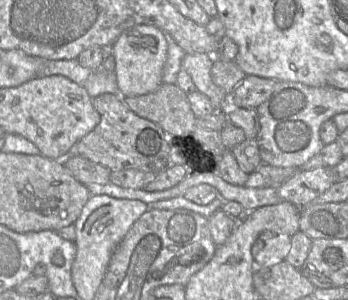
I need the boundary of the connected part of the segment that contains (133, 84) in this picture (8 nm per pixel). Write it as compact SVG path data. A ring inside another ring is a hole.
M140 24L125 30L113 43L114 72L122 98L145 95L157 90L162 83L163 68L167 59L167 40L158 27Z

